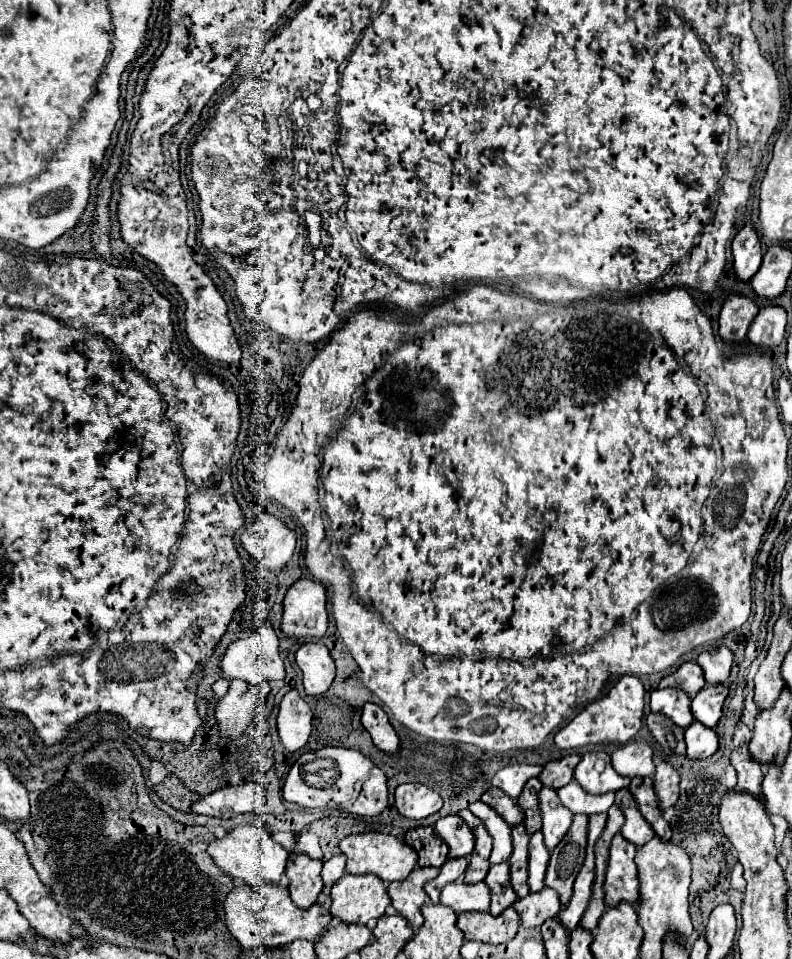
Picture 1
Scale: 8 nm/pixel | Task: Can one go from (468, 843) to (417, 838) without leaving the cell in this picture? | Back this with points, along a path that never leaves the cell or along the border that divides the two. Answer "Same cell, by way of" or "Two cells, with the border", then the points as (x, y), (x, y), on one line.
Two cells, with the border (433, 826), (436, 834), (449, 846), (449, 859)

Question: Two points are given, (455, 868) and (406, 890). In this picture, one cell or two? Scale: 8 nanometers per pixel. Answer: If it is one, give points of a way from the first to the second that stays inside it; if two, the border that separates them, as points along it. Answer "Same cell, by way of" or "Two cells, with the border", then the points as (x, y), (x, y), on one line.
Two cells, with the border (428, 900), (429, 896), (424, 892), (424, 886), (429, 881), (432, 881), (434, 878), (436, 878), (436, 876), (439, 874), (439, 869)

